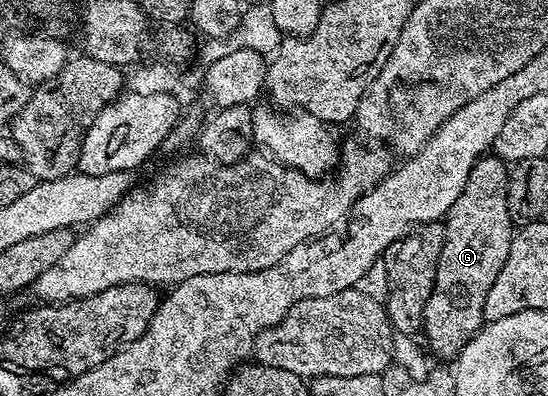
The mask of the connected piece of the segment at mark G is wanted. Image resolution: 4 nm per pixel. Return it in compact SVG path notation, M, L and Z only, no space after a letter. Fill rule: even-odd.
M484 156L473 164L469 172L469 180L465 180L465 188L461 188L461 196L449 208L442 227L443 246L439 249L437 272L433 280L433 292L429 296L429 304L425 304L421 334L427 337L425 346L439 358L454 360L465 348L465 344L474 338L485 325L485 296L489 296L489 288L493 288L493 280L497 280L497 272L505 264L509 256L509 248L515 239L516 223L509 216L507 203L507 176L509 166L498 156Z

